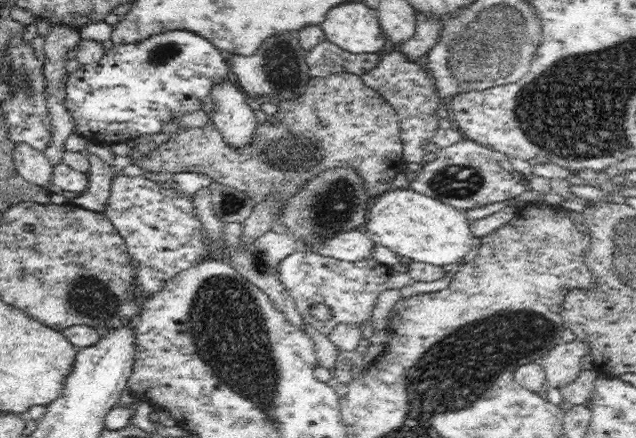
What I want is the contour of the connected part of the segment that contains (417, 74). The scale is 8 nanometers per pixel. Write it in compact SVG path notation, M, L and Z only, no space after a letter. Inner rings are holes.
M401 51L385 53L377 66L363 74L362 81L376 90L392 106L399 119L402 157L404 162L421 162L425 152L425 142L433 140L433 134L439 128L437 110L444 107L439 99L435 78L429 78L427 72L417 62L412 61Z

